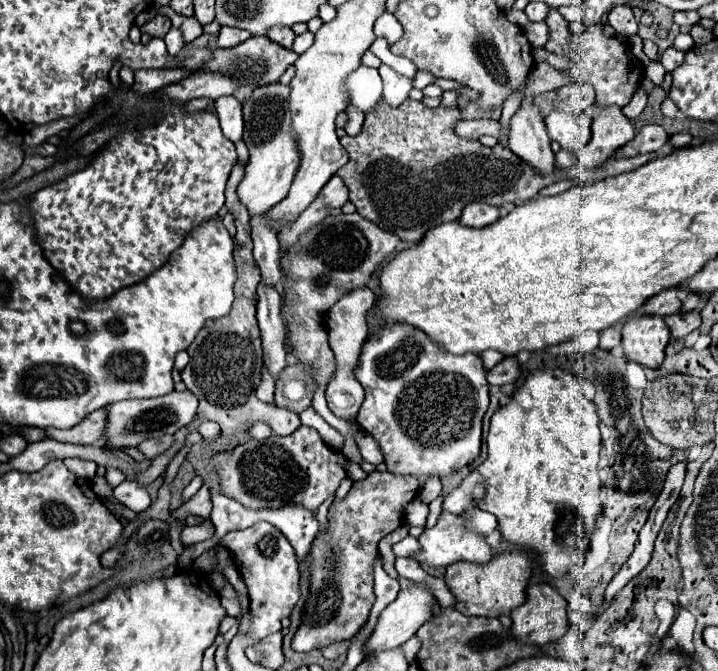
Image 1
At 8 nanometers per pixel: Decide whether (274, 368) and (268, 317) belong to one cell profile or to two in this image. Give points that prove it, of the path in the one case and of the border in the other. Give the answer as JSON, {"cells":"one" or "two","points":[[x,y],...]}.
{"cells":"one","points":[[267,343]]}

